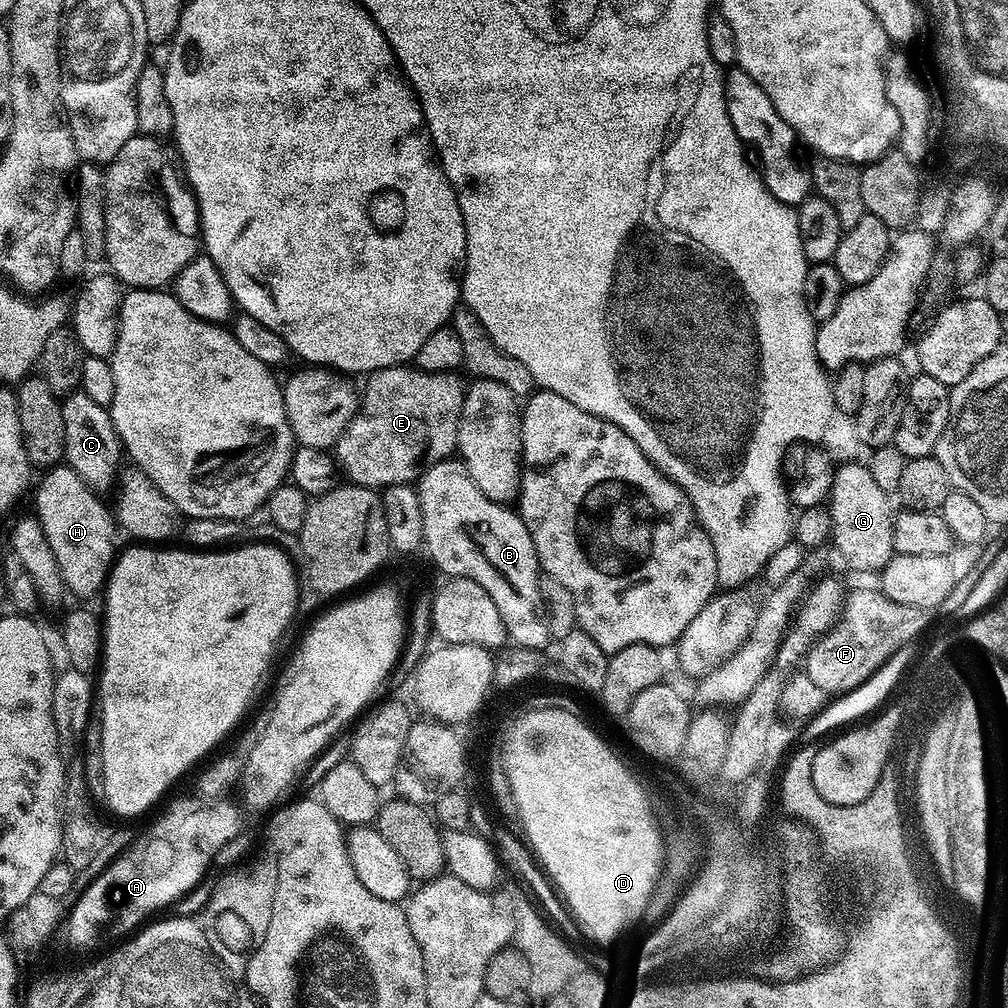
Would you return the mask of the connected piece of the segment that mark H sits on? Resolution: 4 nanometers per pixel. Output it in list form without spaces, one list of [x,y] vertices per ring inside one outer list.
[[[52,466],[41,476],[44,477],[40,485],[39,480],[35,485],[34,514],[40,520],[42,534],[46,534],[46,542],[50,542],[50,550],[54,550],[65,589],[76,596],[92,596],[96,591],[99,593],[105,587],[118,552],[118,547],[112,541],[118,533],[113,513],[73,468]]]

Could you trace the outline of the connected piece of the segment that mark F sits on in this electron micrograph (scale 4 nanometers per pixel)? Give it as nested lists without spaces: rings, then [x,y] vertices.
[[[872,588],[849,591],[838,619],[806,654],[808,677],[829,697],[840,697],[866,682],[883,664],[893,659],[891,656],[895,652],[902,651],[928,628],[929,609],[890,602],[883,592]]]

